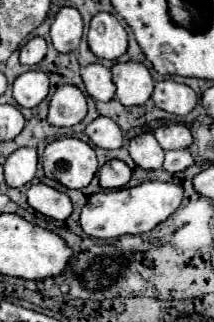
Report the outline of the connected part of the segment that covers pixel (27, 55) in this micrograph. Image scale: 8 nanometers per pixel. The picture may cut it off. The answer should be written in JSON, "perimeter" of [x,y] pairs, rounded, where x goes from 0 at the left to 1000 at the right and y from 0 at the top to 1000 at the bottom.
{"perimeter":[[[145,118],[107,149],[98,149],[98,174],[89,193],[117,205],[164,205],[210,180],[220,161],[220,137],[201,118]]]}

